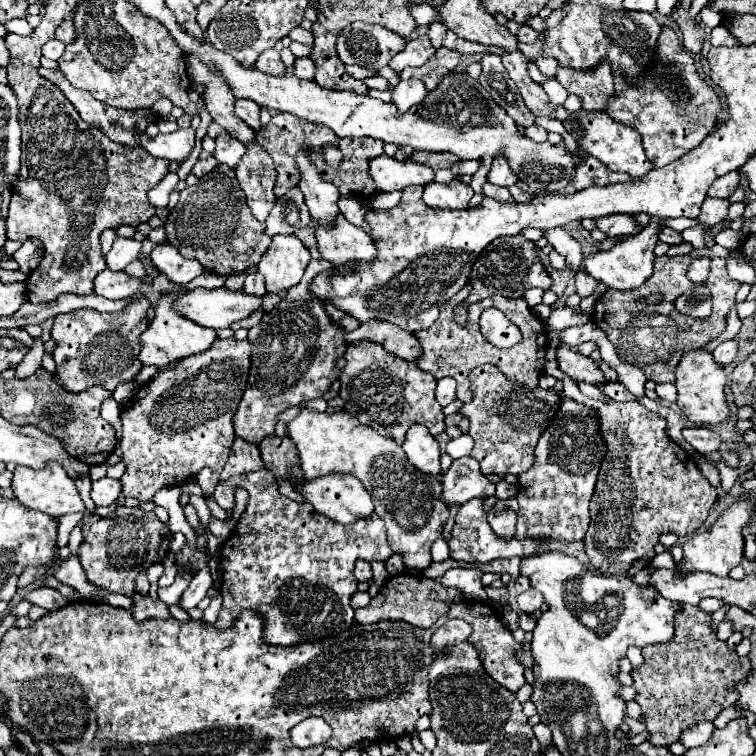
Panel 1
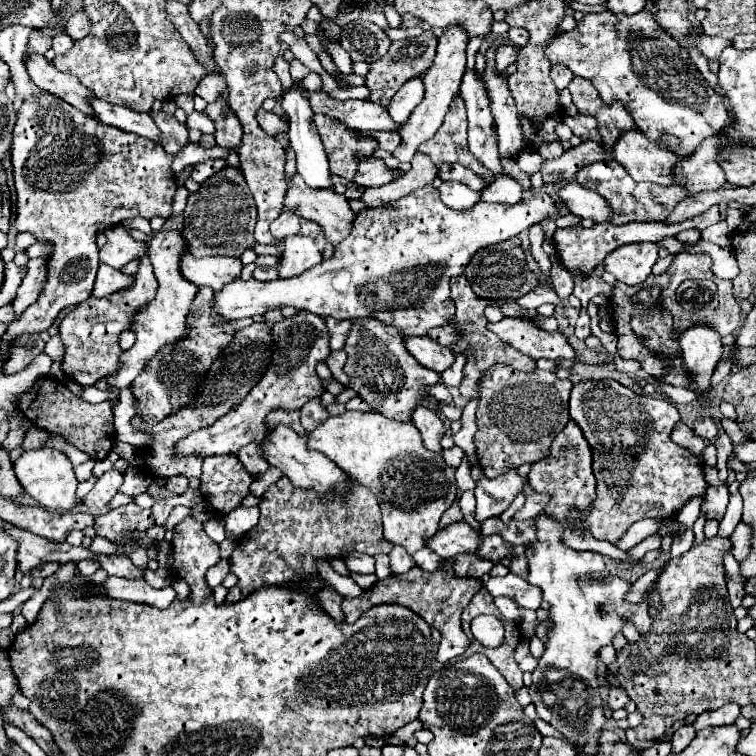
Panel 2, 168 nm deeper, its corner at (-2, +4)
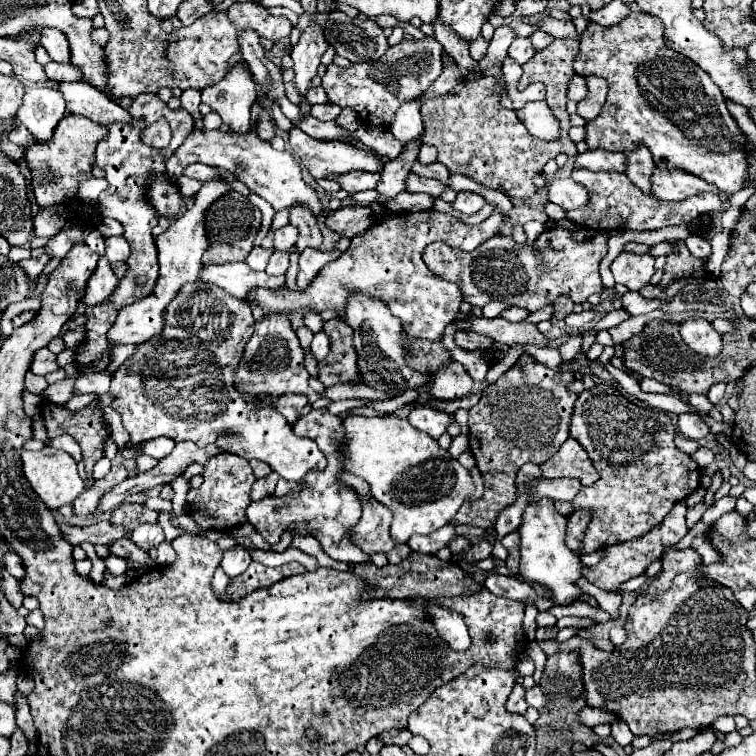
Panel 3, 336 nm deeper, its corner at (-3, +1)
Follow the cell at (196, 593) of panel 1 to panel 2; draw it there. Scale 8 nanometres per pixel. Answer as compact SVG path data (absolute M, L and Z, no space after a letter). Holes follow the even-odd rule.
M220 560L216 566L212 566L208 572L206 572L206 584L210 588L216 588L218 584L222 584L222 580L226 578L226 574L230 572L230 562L228 560Z

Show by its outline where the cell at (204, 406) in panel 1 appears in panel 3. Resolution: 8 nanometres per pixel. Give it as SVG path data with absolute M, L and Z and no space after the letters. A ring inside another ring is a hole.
M265 315L255 323L255 333L247 343L243 361L235 373L237 389L241 393L269 393L269 395L283 395L283 393L303 393L309 401L319 399L315 391L309 389L309 373L303 365L303 349L291 327L287 315Z

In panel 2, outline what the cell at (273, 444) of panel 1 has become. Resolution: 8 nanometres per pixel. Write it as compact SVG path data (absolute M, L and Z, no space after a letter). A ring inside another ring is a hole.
M270 412L270 414L266 416L266 428L268 428L270 432L274 432L276 426L288 426L288 428L292 428L296 434L306 436L308 432L304 432L304 428L302 428L298 416L300 416L298 412Z

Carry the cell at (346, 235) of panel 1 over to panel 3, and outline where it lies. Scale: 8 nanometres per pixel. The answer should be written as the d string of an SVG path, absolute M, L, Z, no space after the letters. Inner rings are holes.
M191 131L183 145L165 159L165 167L171 179L179 179L183 169L191 163L205 163L211 167L221 167L225 171L233 171L239 181L243 181L253 193L263 197L275 211L289 209L295 203L307 205L315 215L321 209L321 197L303 181L301 167L289 149L277 151L269 143L257 139L255 131L247 131L243 135L235 135L233 131Z

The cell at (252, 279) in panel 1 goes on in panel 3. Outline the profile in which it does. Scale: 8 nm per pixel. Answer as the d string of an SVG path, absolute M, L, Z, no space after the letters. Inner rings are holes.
M289 249L289 251L273 251L273 255L271 255L269 265L267 265L265 271L267 271L269 275L283 275L283 273L287 273L291 251L293 251L293 249Z

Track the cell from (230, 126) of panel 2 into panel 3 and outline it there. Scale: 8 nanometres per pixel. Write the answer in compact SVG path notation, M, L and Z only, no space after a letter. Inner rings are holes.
M239 61L229 69L229 73L215 85L209 85L201 91L203 103L215 109L223 123L229 123L231 131L245 133L249 131L249 109L257 99L255 81L249 69Z

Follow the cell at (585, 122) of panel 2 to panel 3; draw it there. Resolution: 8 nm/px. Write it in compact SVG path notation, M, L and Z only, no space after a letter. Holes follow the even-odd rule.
M629 13L621 23L611 27L599 27L589 23L581 35L581 53L573 67L579 75L601 75L607 79L608 94L601 113L589 121L587 145L589 149L625 151L625 147L645 145L659 169L683 169L691 175L713 183L723 193L735 193L743 189L747 177L747 155L745 135L729 115L721 89L685 55L677 55L667 49L663 41L663 21L649 13Z

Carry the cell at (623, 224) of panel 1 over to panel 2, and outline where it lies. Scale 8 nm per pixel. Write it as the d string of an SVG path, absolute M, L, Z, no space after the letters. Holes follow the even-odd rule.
M572 182L558 190L558 198L568 206L568 210L580 218L590 218L598 224L612 220L610 204L596 192L582 188L578 182Z

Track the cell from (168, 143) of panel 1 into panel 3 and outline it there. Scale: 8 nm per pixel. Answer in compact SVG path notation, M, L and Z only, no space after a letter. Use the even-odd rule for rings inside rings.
M85 81L75 83L59 83L59 91L67 101L67 111L75 115L83 115L95 123L113 123L113 121L131 121L125 109L121 109L115 101L105 97L101 91L91 87Z

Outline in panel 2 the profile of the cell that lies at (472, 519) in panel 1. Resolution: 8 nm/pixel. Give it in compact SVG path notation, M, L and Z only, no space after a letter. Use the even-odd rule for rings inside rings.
M466 520L452 522L444 530L436 532L432 540L428 540L428 548L432 548L442 558L454 558L458 554L474 554L482 544L482 532L470 526Z

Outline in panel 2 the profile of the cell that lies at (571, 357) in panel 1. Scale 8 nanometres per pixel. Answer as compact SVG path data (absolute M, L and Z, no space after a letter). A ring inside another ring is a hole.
M502 318L500 322L488 322L488 330L492 330L502 342L512 348L524 352L532 358L546 360L576 360L576 352L566 340L562 332L546 332L522 318Z

